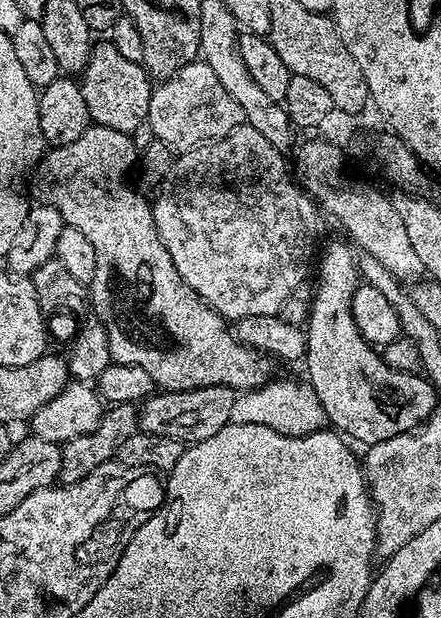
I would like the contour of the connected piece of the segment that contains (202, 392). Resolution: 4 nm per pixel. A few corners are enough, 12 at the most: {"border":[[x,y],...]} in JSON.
{"border":[[220,385],[163,390],[140,419],[187,444],[220,433],[236,393]]}

